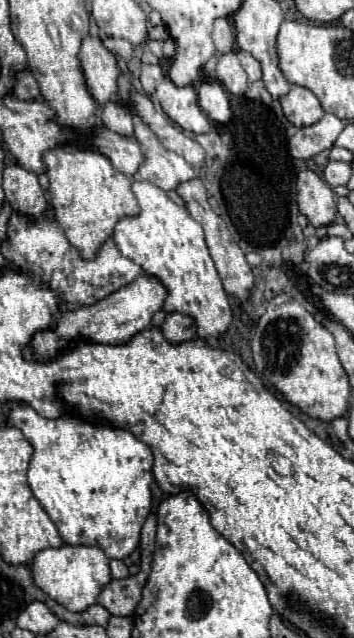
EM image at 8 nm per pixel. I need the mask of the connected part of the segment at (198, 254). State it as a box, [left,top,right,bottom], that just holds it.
[114,181,232,339]

